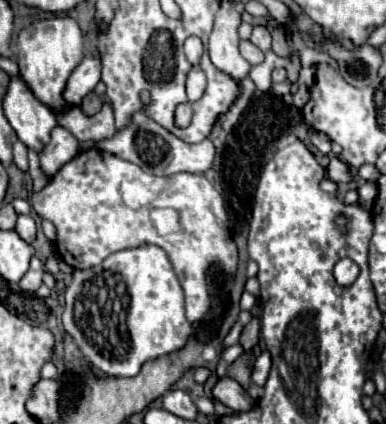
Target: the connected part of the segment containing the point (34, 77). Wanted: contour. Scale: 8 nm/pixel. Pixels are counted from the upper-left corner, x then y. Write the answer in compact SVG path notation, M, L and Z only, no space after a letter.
M50 17L24 27L18 33L18 67L22 79L28 83L32 93L46 105L68 105L62 101L62 91L68 75L84 59L84 35L72 17Z

